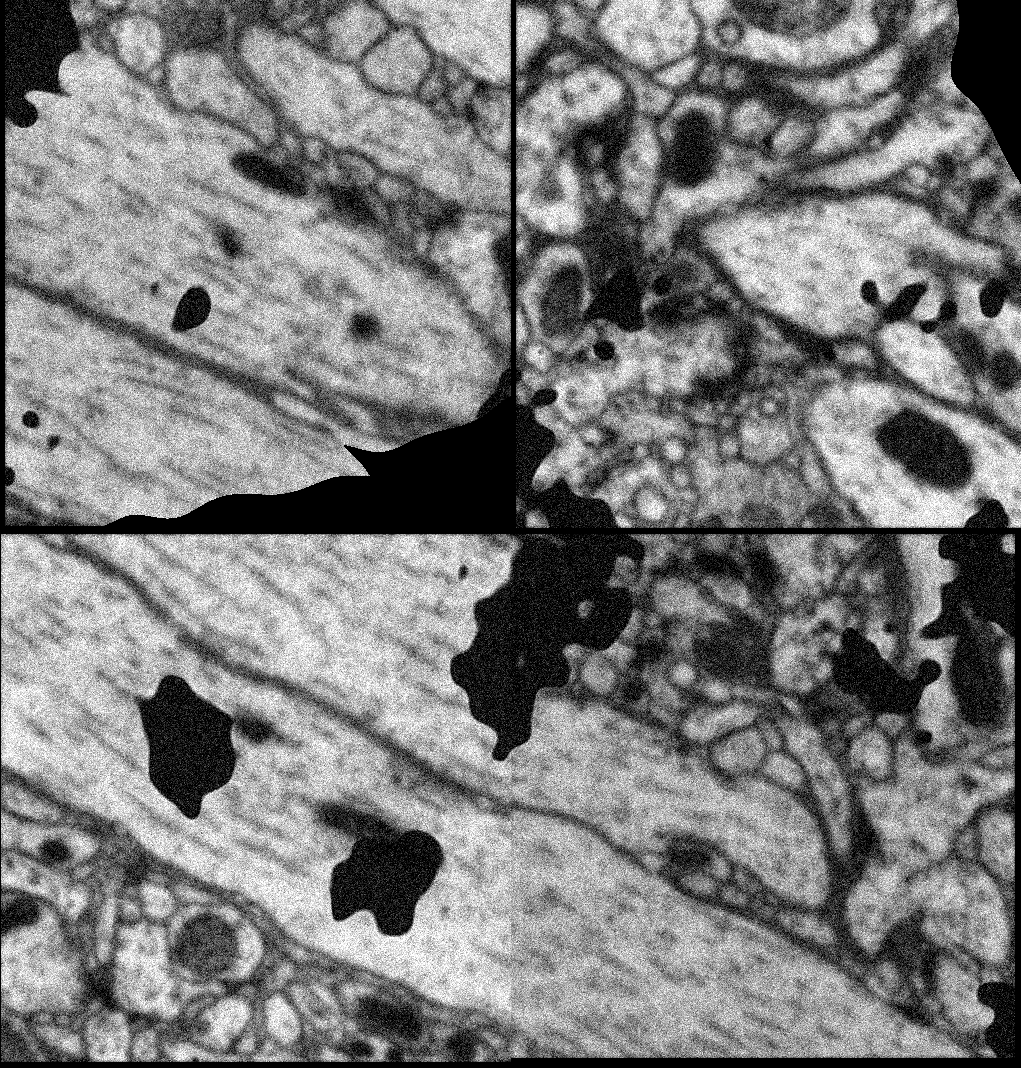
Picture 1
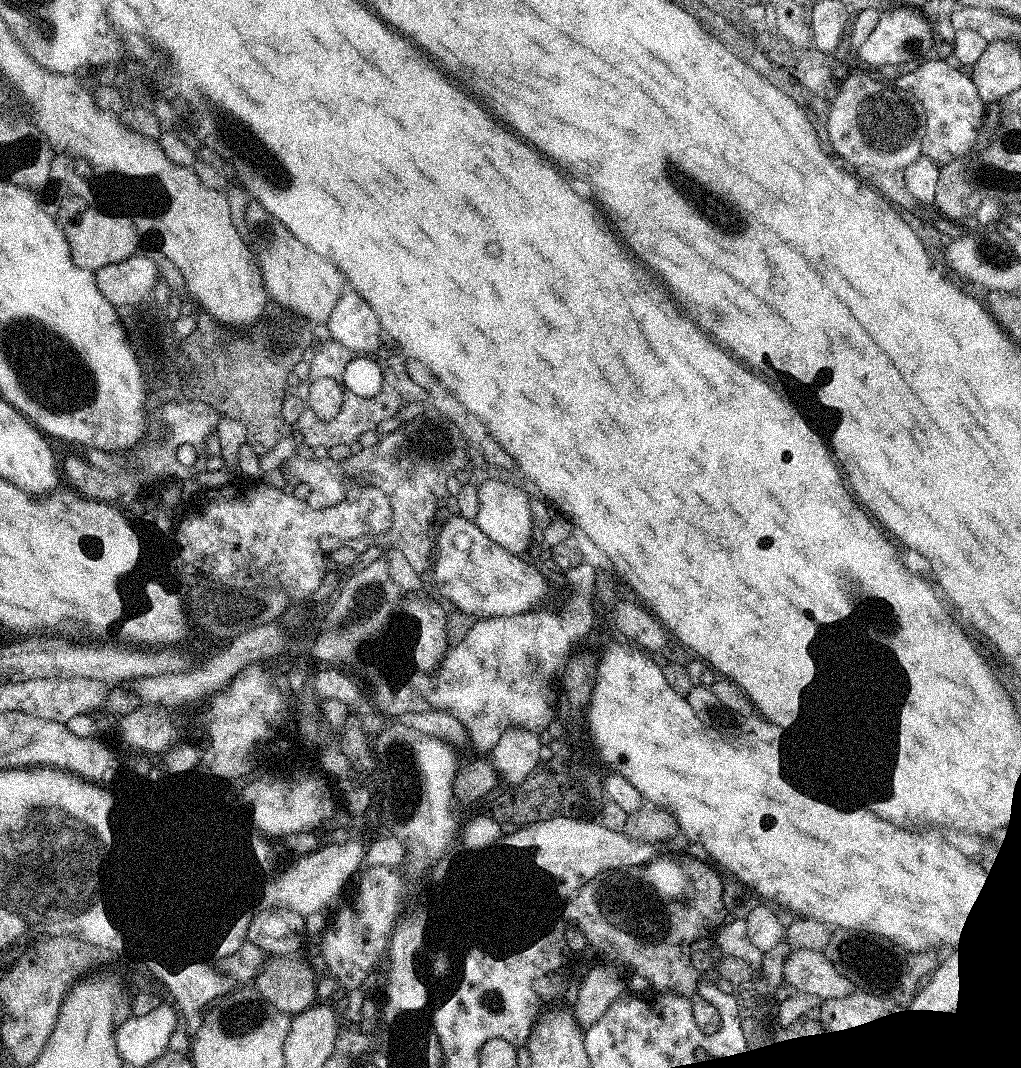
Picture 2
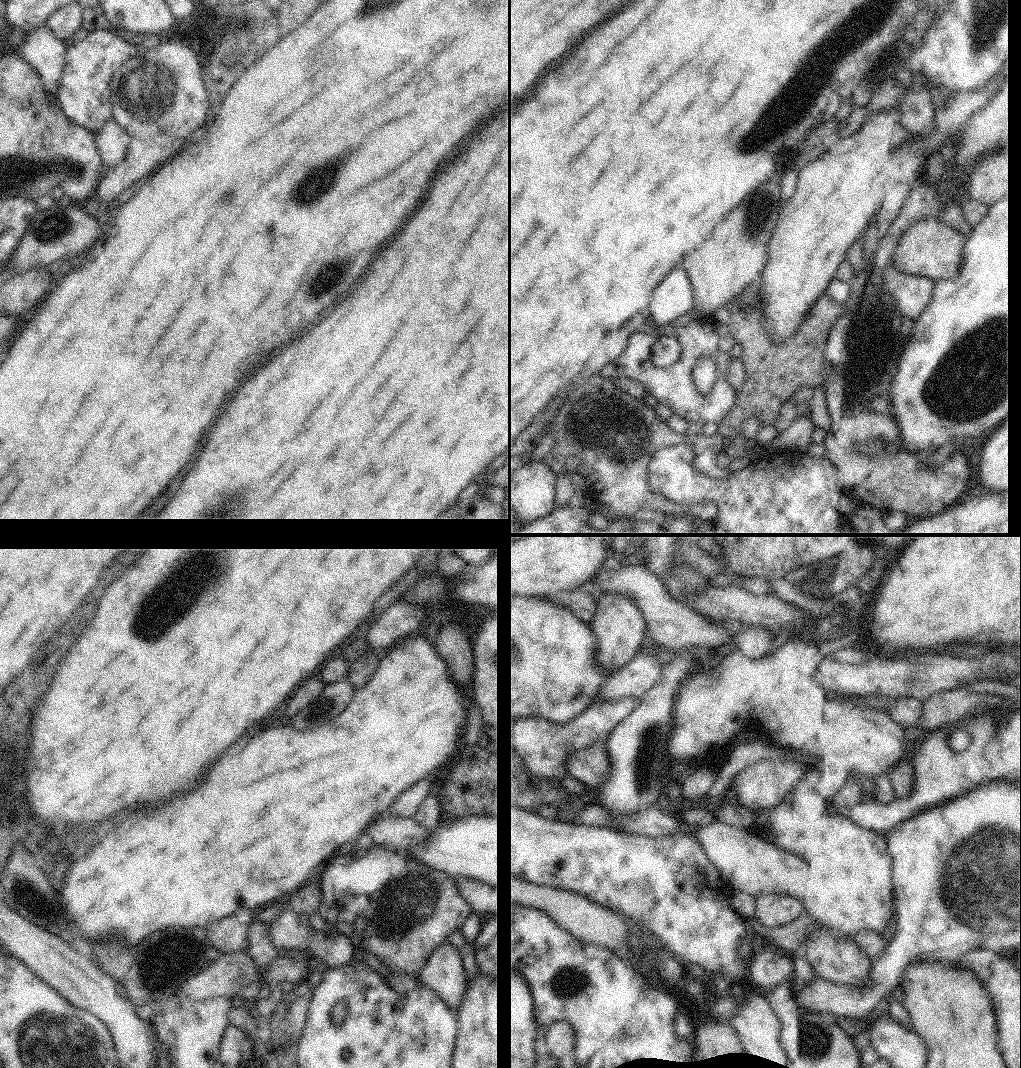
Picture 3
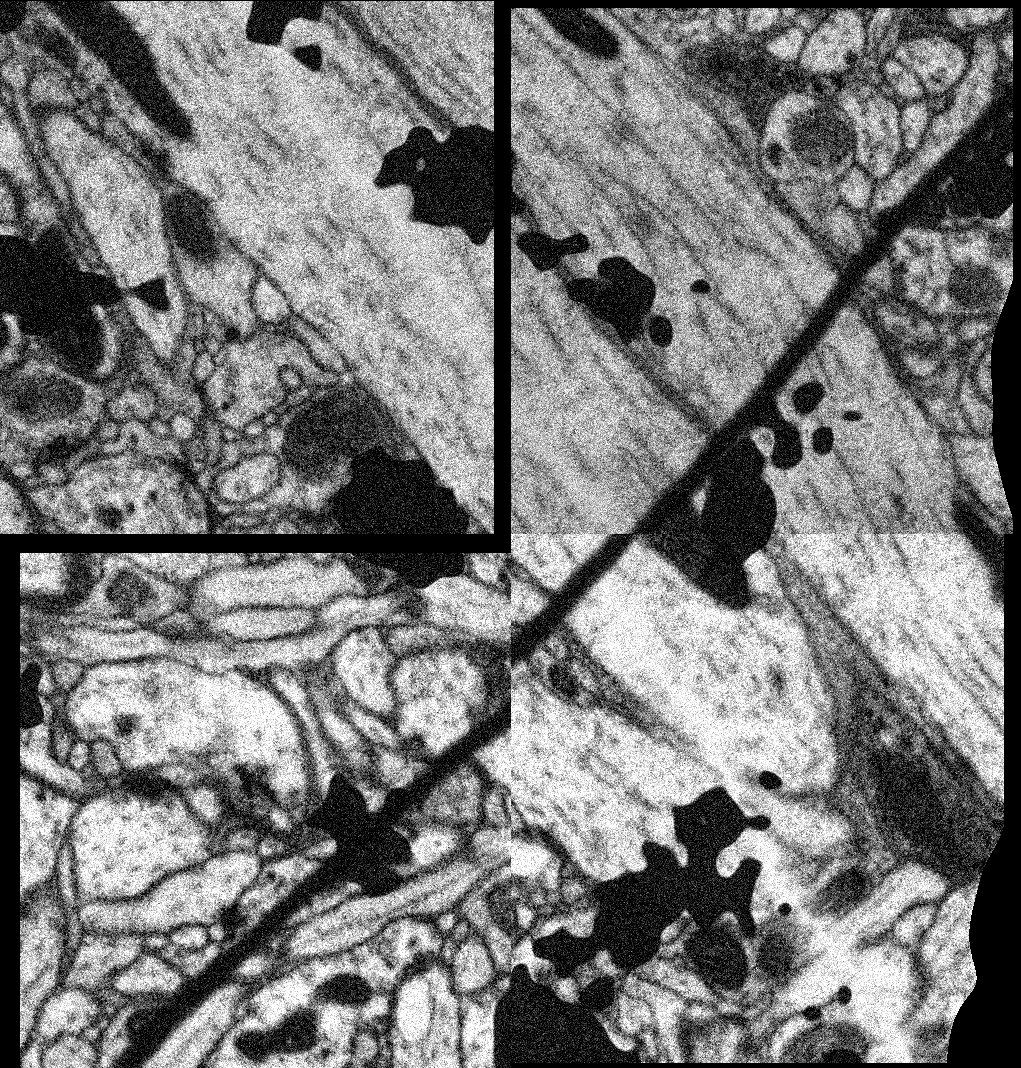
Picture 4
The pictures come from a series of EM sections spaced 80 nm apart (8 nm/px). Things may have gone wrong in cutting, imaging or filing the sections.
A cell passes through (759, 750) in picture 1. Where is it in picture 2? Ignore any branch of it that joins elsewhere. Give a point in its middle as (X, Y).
(651, 825)

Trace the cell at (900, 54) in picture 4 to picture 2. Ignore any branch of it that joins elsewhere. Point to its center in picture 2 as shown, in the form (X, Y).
(992, 25)

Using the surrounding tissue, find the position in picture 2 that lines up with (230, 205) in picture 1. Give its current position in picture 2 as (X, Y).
(307, 142)

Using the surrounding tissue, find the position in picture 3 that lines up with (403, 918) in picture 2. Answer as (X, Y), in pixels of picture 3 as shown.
(652, 896)

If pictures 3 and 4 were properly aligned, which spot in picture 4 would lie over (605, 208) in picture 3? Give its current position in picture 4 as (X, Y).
(338, 216)

